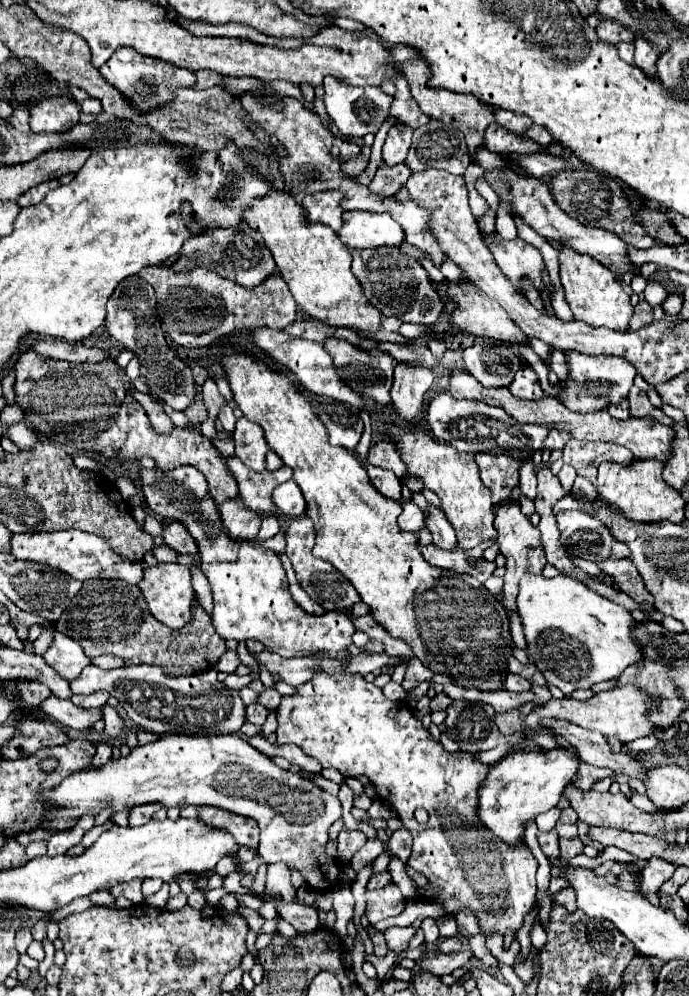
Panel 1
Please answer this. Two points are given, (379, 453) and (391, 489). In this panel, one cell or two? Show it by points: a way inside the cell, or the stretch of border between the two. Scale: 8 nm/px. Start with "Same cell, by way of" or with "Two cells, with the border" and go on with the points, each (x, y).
Two cells, with the border (365, 463), (375, 465), (376, 467), (382, 467), (382, 469), (393, 471), (399, 478), (401, 478)

